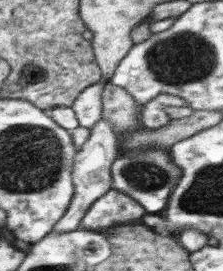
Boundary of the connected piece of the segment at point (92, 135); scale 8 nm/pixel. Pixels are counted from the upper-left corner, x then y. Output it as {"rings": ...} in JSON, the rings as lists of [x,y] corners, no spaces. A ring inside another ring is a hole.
{"rings":[[[101,116],[89,128],[89,137],[84,141],[84,144],[80,148],[77,148],[77,151],[74,153],[71,166],[71,181],[74,196],[70,199],[62,218],[54,224],[51,231],[70,232],[71,230],[76,230],[86,209],[111,188],[110,167],[114,159],[120,154],[117,136],[111,130],[113,130],[112,125],[109,125],[108,120]]]}

